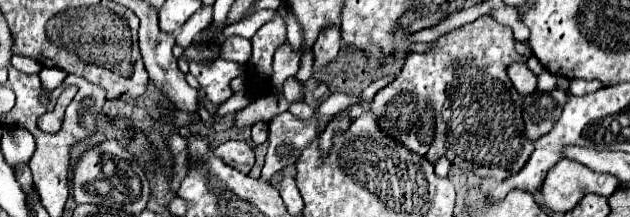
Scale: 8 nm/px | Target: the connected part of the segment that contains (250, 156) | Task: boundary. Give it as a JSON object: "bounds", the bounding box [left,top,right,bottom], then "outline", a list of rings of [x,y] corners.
{"bounds":[216,140,254,174],"outline":[[[236,140],[224,142],[222,146],[216,148],[216,156],[222,156],[226,164],[234,166],[242,174],[248,174],[254,166],[254,150],[248,142],[236,142]]]}

